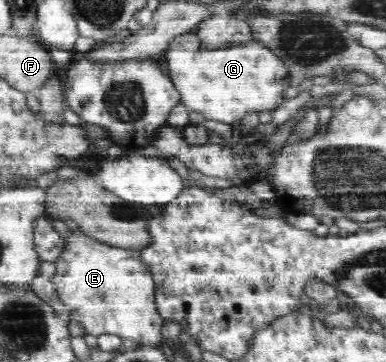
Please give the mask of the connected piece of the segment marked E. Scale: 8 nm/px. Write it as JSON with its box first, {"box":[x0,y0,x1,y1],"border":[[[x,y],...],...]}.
{"box":[52,233,163,346],"border":[[[75,233],[65,237],[65,249],[55,261],[56,273],[52,278],[56,293],[70,309],[70,319],[81,324],[85,333],[91,335],[115,334],[120,338],[129,338],[139,345],[157,346],[161,344],[161,325],[163,318],[155,305],[155,280],[141,260],[139,252],[132,248],[115,247],[98,242],[89,236]]]}

